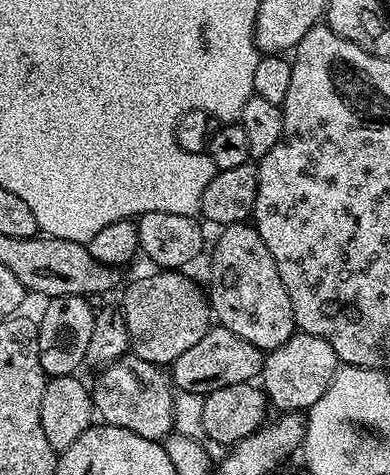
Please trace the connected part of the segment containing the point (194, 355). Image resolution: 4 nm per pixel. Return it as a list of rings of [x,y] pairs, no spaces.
[[[213,326],[199,342],[195,342],[195,346],[175,358],[171,366],[171,384],[174,389],[198,394],[219,390],[219,386],[248,384],[260,377],[262,359],[261,349],[251,346],[251,342],[239,338],[239,334],[231,334],[231,330]]]

